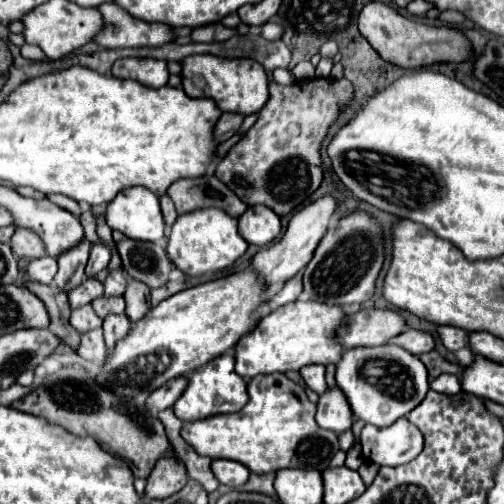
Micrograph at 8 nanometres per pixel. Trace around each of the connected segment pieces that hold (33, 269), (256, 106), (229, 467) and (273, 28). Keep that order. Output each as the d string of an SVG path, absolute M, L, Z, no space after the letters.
M52 256L36 258L36 260L32 260L32 262L28 264L28 268L26 268L26 276L28 276L30 280L42 282L42 284L52 284L56 272L58 272L58 264L56 264L56 258L52 258Z
M194 54L182 60L182 86L192 98L210 98L222 112L256 114L268 102L268 76L260 64L250 58L216 58L212 54Z
M214 460L212 472L220 480L220 484L226 484L230 488L240 488L250 478L250 470L244 464L234 462L234 460Z
M274 20L266 22L266 24L262 26L262 36L264 36L266 40L278 40L278 38L280 38L280 24L274 22Z

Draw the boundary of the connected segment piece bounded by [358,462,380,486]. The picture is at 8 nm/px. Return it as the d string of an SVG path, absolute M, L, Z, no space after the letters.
M366 462L366 464L362 464L362 466L358 468L358 472L360 472L360 476L364 478L366 486L370 486L370 484L372 484L374 476L378 474L378 470L380 470L380 466L378 466L378 464L372 464L372 462Z

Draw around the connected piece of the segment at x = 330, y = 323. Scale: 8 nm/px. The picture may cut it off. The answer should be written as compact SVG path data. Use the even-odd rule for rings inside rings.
M294 300L286 306L264 316L252 332L242 336L236 344L236 372L242 378L254 378L258 374L300 370L308 364L334 364L342 356L340 344L332 340L336 324L344 318L344 310L320 302Z

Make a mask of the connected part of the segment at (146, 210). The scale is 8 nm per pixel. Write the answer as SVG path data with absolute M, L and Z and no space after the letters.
M132 186L120 192L108 204L106 224L128 238L146 242L160 240L166 230L158 196L144 186Z

